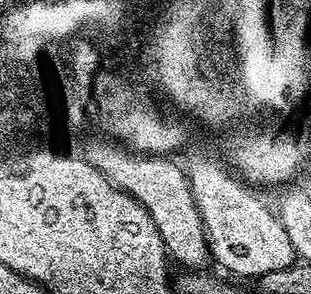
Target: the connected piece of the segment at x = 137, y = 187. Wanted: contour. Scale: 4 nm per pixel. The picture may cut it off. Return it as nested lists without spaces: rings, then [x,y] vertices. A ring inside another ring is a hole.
[[[99,140],[96,146],[85,151],[87,161],[106,176],[114,186],[133,196],[153,216],[157,232],[165,244],[168,255],[180,262],[183,268],[203,268],[209,262],[207,233],[195,207],[188,175],[170,157],[136,153],[123,144],[111,140]]]

